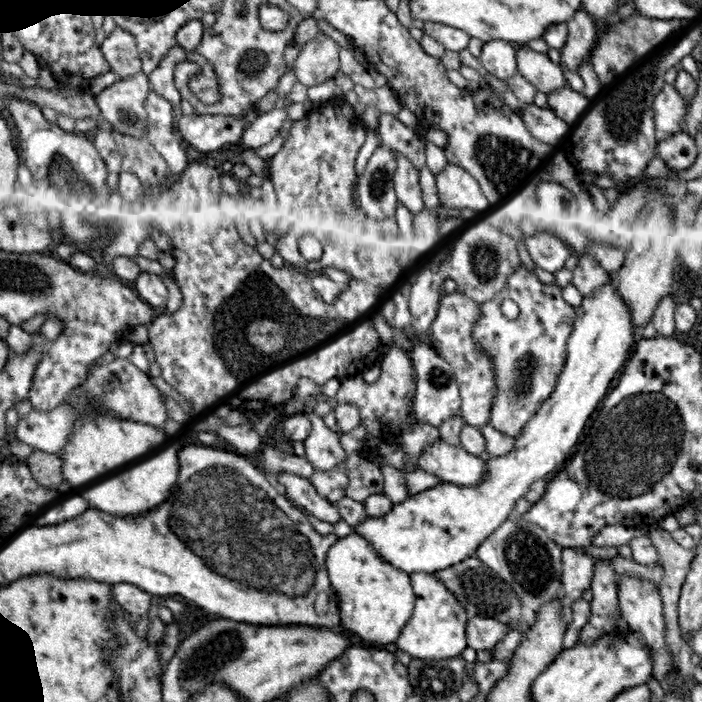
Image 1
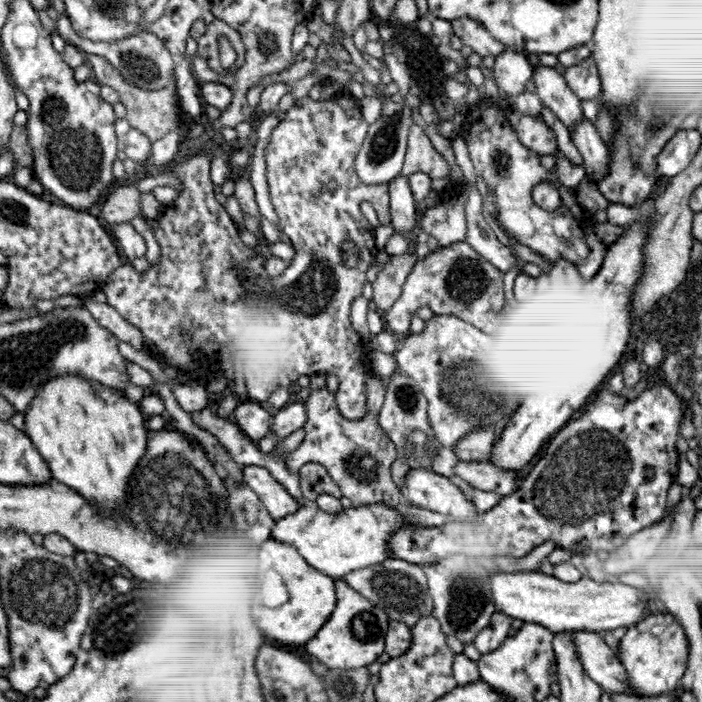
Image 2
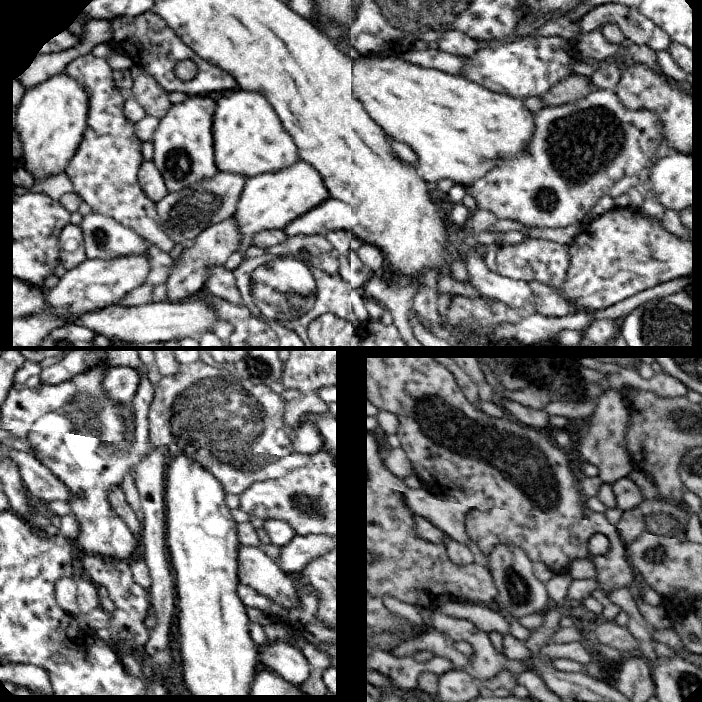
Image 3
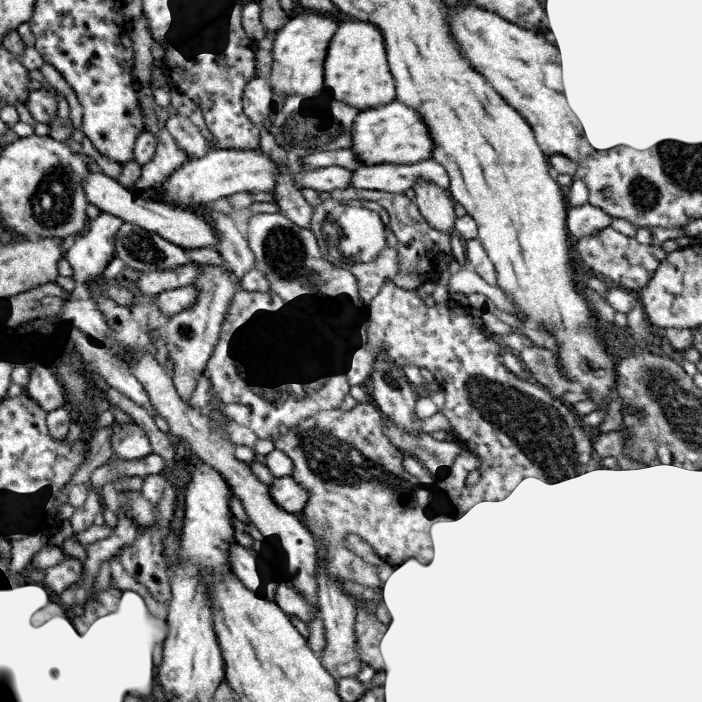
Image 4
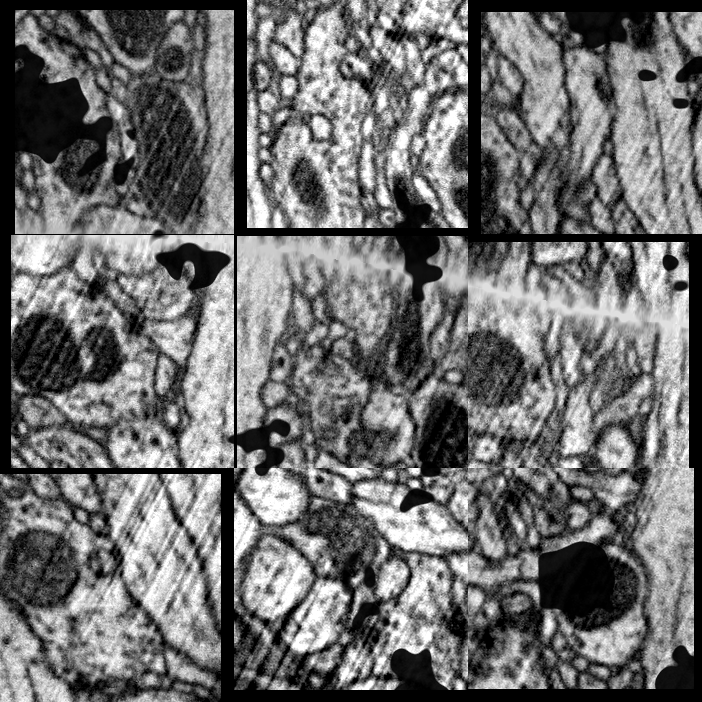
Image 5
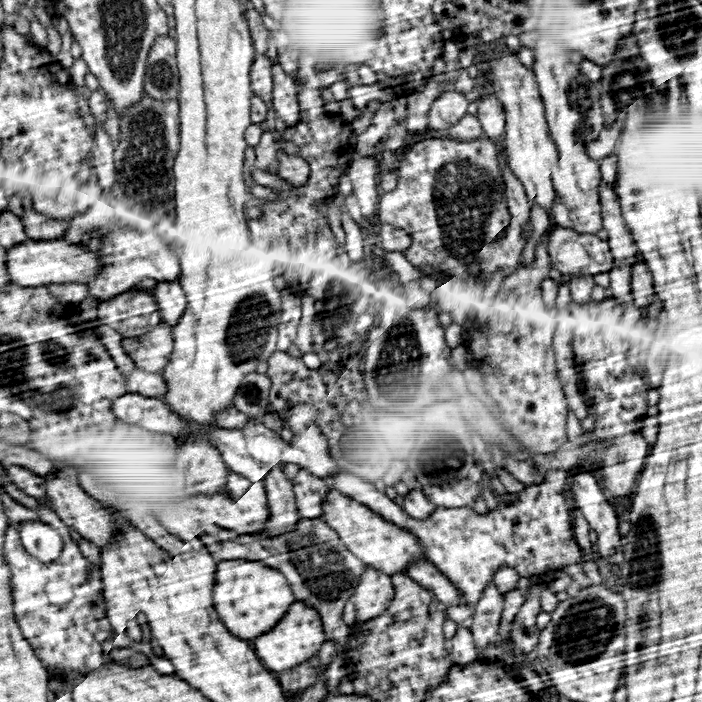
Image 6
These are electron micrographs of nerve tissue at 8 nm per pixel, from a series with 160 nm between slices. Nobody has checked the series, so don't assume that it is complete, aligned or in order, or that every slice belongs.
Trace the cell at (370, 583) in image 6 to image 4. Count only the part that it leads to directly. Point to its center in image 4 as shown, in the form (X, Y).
(257, 97)

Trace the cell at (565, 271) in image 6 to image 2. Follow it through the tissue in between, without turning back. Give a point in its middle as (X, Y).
(478, 236)

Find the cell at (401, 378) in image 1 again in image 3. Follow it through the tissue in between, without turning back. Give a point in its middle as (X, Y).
(279, 288)

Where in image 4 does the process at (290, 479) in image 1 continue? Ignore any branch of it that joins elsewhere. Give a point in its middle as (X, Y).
(393, 178)

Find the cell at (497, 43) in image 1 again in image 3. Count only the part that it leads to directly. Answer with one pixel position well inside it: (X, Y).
(454, 687)

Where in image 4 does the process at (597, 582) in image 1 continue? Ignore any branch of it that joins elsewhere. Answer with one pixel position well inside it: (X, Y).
(79, 27)

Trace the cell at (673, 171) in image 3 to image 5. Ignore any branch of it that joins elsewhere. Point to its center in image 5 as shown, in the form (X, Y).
(42, 249)

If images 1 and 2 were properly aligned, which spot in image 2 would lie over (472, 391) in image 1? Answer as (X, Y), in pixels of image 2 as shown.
(433, 404)

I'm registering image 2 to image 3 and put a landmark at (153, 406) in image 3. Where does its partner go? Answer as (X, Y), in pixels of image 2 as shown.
(517, 444)

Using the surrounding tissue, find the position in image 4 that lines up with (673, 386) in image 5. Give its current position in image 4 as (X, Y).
(103, 429)

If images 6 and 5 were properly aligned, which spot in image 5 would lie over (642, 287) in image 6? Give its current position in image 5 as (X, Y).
(625, 272)

